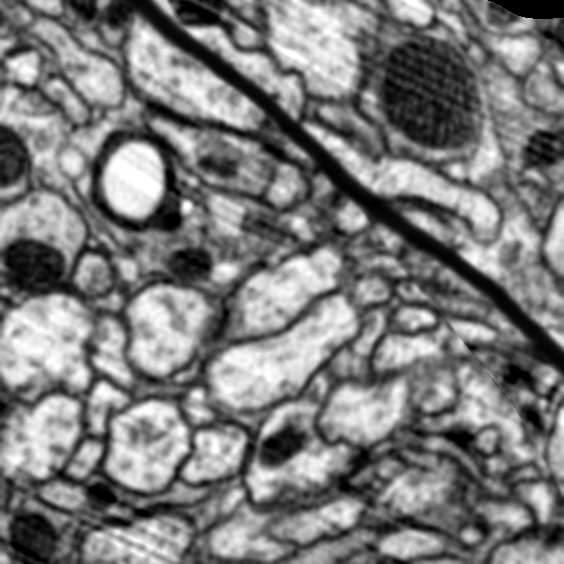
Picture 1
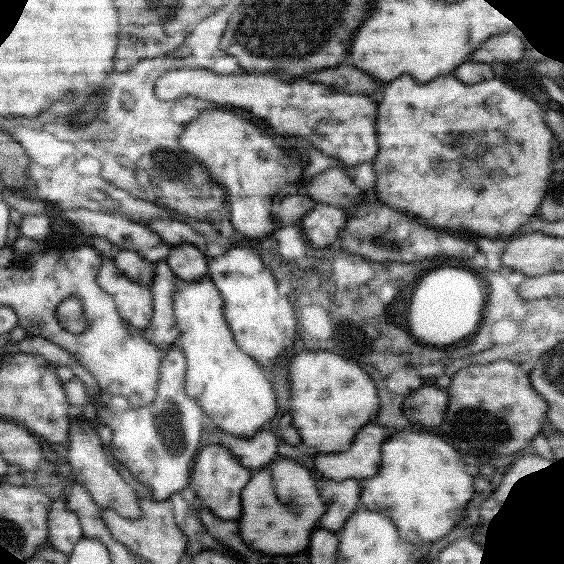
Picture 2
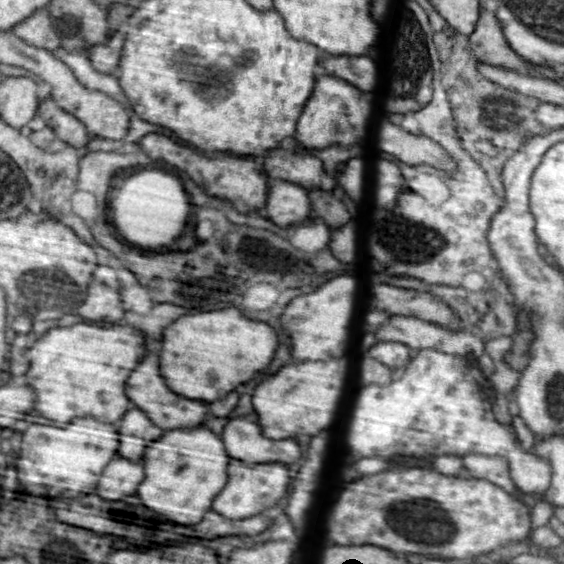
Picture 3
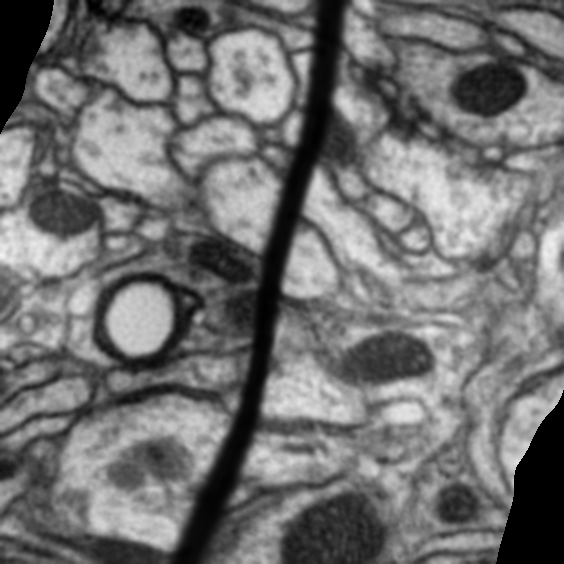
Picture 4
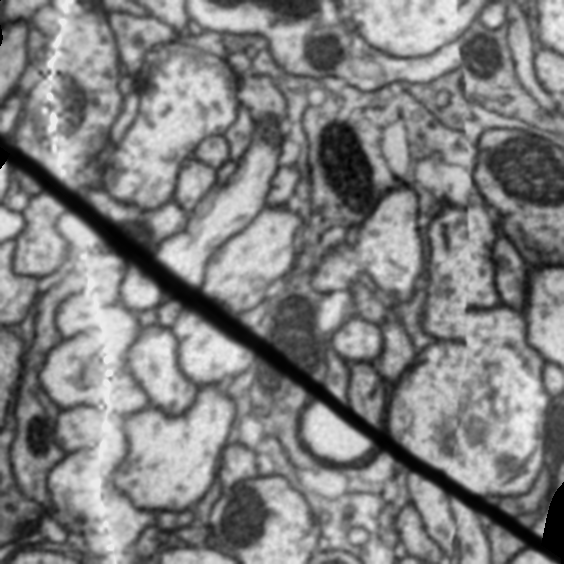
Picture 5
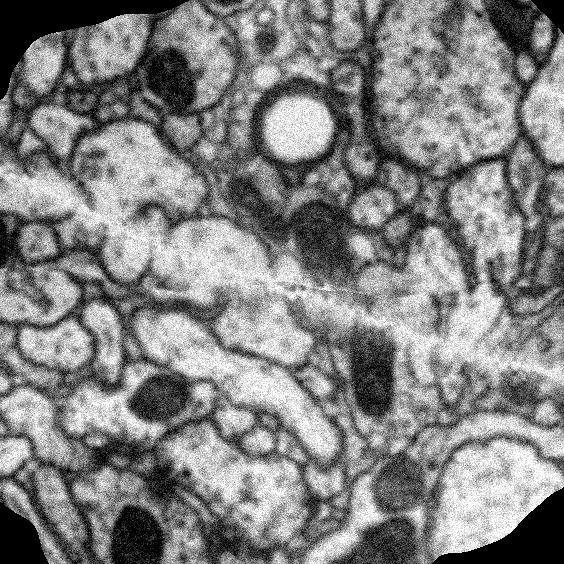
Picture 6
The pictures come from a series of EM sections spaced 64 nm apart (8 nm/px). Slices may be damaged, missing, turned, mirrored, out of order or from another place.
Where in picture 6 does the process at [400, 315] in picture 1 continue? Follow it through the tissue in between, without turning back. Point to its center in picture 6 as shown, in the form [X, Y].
[260, 440]

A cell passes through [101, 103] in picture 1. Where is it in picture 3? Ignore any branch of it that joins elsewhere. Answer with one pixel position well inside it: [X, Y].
[103, 117]

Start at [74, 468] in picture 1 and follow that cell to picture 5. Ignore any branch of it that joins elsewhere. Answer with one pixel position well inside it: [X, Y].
[77, 427]

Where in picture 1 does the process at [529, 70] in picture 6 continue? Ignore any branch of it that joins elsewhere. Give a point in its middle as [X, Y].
[245, 38]

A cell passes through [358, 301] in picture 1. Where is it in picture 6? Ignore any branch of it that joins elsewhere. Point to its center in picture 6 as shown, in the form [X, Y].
[321, 386]

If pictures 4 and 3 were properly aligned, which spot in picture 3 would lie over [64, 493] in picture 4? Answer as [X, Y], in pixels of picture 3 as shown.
[137, 20]

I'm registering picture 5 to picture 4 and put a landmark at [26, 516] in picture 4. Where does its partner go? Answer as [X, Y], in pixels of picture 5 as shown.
[529, 510]

